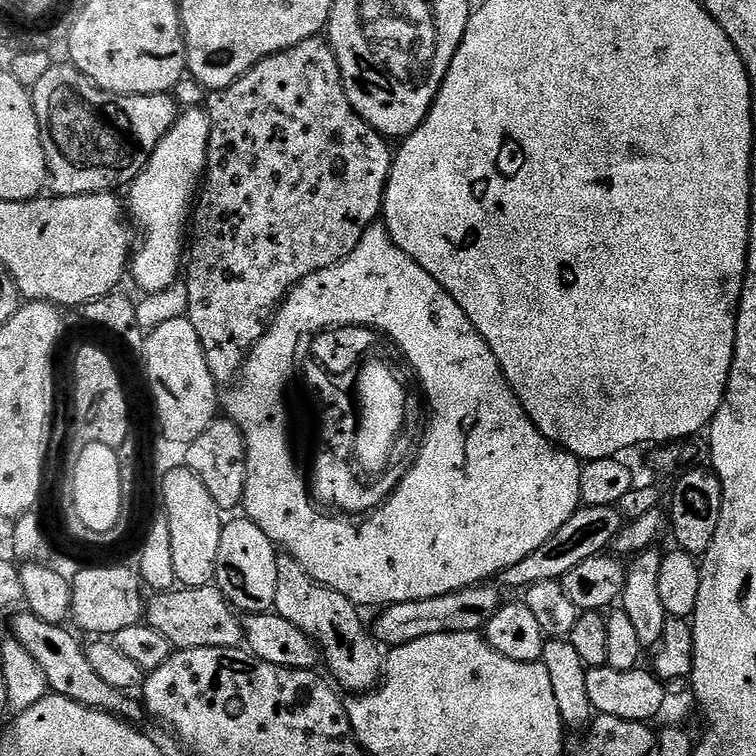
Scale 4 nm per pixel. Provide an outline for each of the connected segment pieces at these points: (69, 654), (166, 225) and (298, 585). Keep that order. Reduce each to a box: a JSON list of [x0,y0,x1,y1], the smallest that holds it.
[[12,610,141,720],[126,107,212,293],[275,554,382,693]]

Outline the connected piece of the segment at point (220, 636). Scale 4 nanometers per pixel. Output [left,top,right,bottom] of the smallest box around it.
[146,583,245,649]

